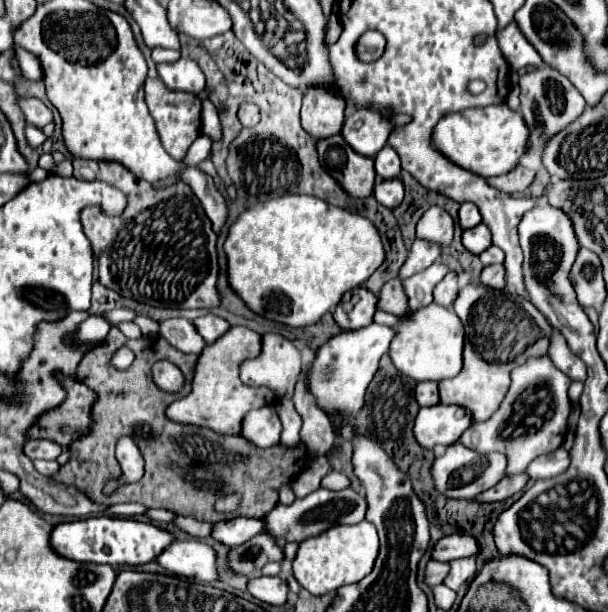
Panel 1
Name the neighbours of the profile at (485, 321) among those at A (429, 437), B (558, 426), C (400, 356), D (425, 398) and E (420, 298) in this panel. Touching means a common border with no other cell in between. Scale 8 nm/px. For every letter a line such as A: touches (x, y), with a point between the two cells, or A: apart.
A: touches (460, 405)
B: touches (509, 386)
C: touches (463, 345)
D: touches (438, 392)
E: apart

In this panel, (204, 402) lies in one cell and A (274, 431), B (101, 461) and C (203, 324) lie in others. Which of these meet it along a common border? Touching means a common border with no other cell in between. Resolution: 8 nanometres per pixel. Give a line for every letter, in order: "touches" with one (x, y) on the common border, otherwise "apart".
A: touches (252, 410)
B: touches (195, 425)
C: touches (219, 337)

